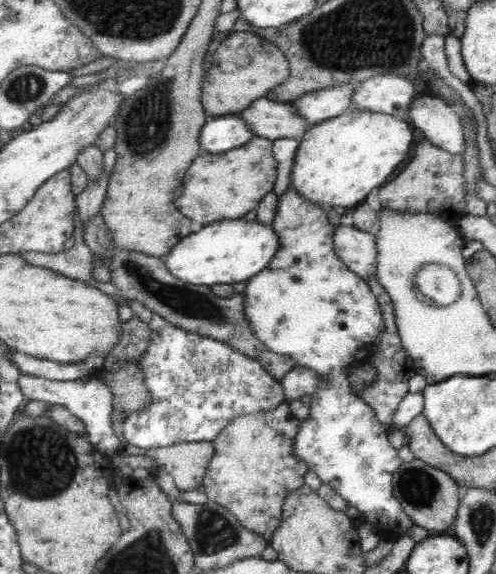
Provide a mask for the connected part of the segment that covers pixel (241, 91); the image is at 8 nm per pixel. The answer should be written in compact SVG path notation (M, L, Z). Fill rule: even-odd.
M248 31L229 32L213 53L210 69L204 72L202 92L203 111L220 117L244 110L256 99L265 97L272 89L288 79L287 58L276 45Z

